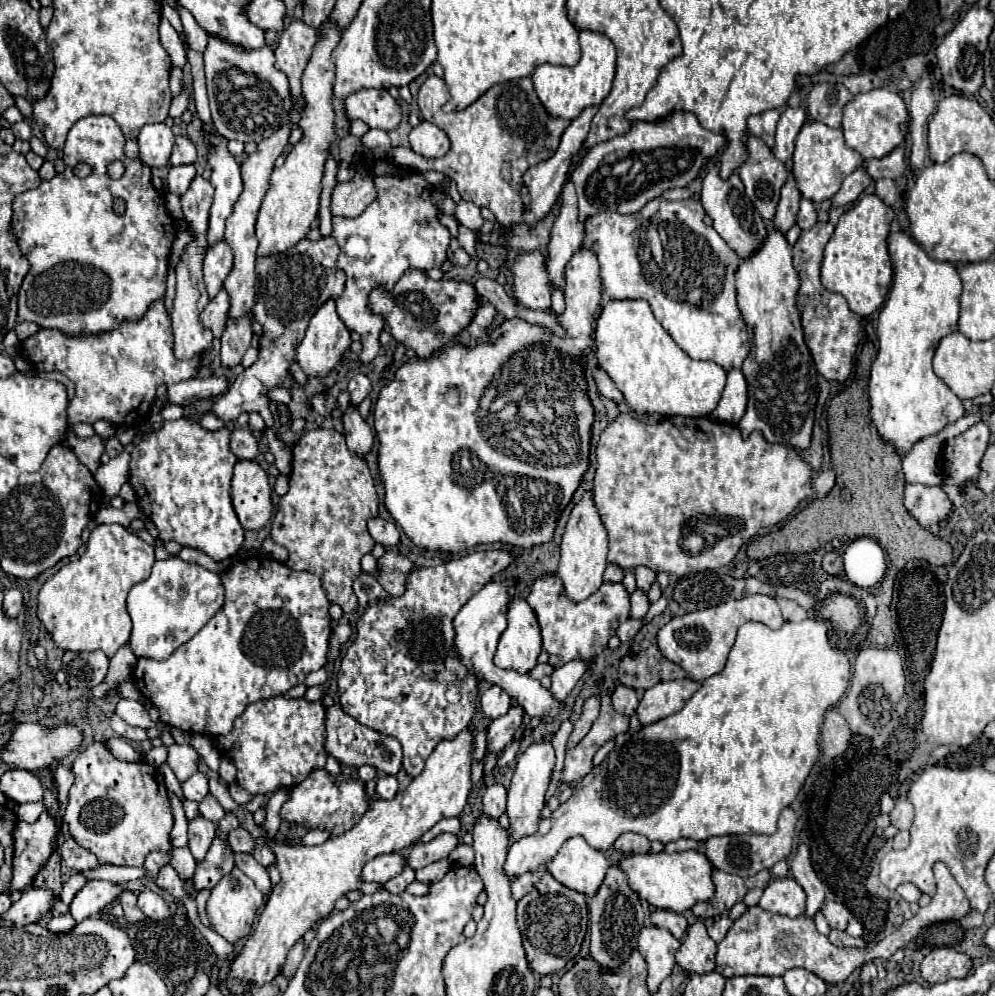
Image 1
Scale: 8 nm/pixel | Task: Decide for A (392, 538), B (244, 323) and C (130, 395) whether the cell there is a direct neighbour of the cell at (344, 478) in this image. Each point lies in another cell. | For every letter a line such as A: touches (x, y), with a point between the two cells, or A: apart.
A: touches (368, 530)
B: apart
C: apart

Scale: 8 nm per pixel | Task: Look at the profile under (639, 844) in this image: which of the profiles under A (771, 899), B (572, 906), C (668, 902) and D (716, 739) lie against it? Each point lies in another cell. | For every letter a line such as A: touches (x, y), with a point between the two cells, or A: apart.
A: apart
B: apart
C: touches (637, 852)
D: touches (633, 832)

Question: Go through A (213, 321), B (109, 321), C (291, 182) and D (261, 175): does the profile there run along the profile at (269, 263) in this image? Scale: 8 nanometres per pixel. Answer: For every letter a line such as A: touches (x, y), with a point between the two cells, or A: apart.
A: apart
B: apart
C: touches (284, 250)
D: touches (255, 283)

